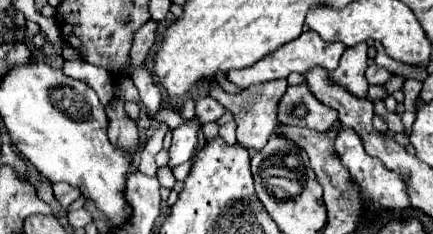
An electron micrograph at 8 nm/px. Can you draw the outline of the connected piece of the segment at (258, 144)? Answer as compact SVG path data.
M208 78L208 82L212 84L210 86L210 96L216 98L222 106L226 106L232 114L234 114L234 120L238 124L238 142L242 146L246 146L248 150L260 150L264 146L264 142L268 142L270 134L276 130L278 126L278 102L280 98L284 96L286 88L288 88L288 82L286 78L280 78L276 82L264 82L264 84L256 84L256 86L250 86L248 90L244 90L242 94L238 96L232 96L232 94L226 94L216 82L214 78Z

